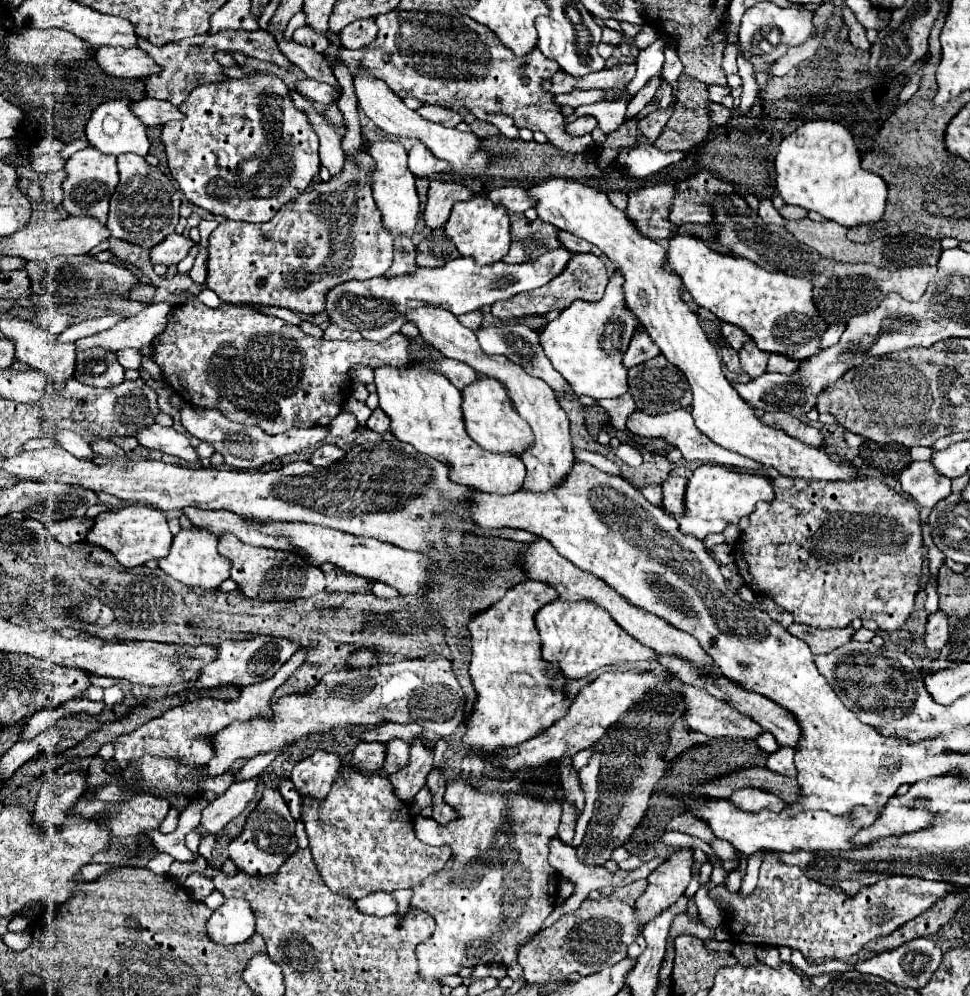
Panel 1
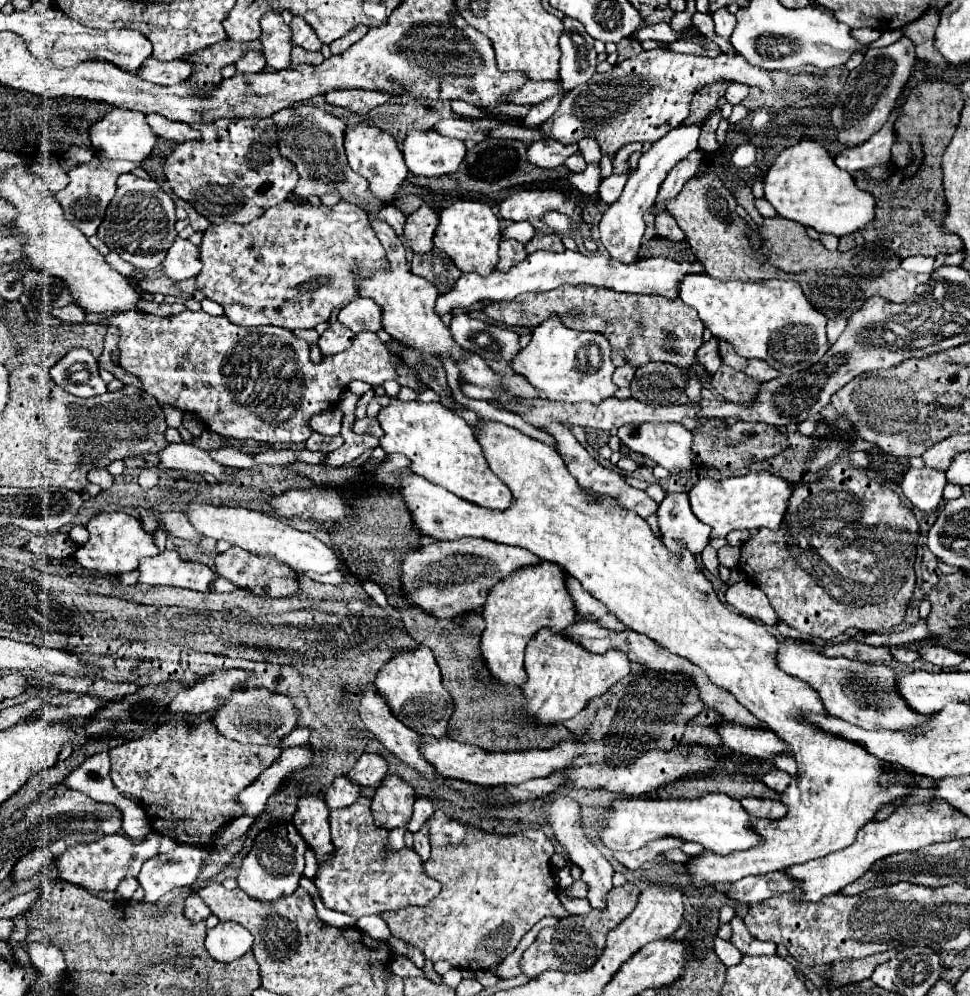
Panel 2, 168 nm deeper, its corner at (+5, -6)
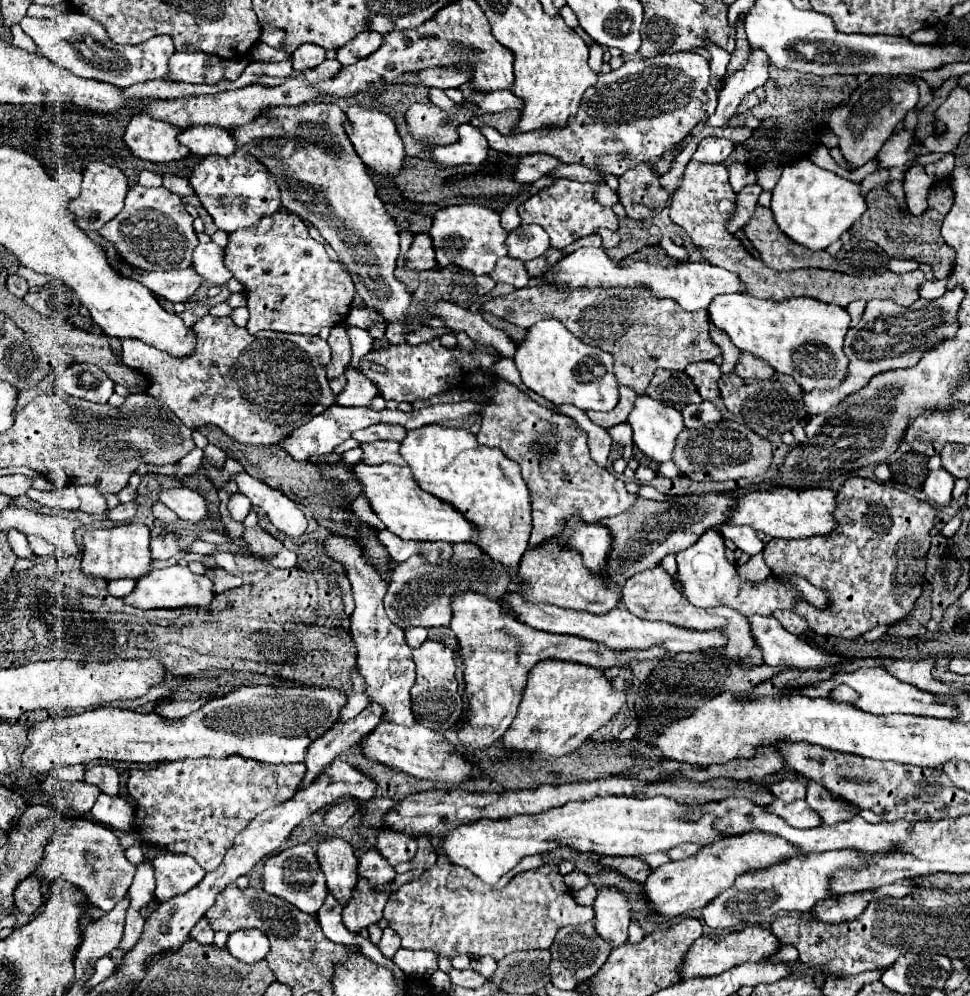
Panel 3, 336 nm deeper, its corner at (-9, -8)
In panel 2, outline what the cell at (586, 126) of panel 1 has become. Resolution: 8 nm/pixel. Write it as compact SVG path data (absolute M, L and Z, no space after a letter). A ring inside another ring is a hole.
M544 137L536 143L530 145L528 149L528 161L536 167L558 167L558 165L564 165L566 157L572 155L574 151L578 151L578 145L564 145L564 143L558 143L550 137Z

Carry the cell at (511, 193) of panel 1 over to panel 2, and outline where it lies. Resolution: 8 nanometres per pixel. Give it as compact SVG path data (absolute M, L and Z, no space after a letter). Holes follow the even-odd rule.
M532 189L532 191L518 191L510 197L506 197L500 203L500 215L508 221L530 221L534 229L552 233L542 221L542 213L558 209L574 219L580 219L580 207L572 201L568 201L560 191L554 189Z

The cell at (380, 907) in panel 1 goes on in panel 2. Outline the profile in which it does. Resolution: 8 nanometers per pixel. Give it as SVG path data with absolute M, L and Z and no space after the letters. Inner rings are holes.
M370 915L370 917L356 919L356 925L358 925L358 929L362 929L364 933L368 933L374 939L386 941L390 937L390 929L386 927L386 921L382 919L382 915Z

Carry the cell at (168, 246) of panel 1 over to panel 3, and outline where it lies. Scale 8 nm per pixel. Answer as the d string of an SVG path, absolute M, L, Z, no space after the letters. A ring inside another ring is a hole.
M200 243L194 251L192 267L212 285L224 285L232 277L232 273L224 265L224 249L220 249L216 243Z

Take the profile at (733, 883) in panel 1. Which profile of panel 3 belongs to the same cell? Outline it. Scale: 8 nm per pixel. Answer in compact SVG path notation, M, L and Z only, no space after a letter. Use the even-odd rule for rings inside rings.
M746 927L738 933L726 933L726 935L702 935L688 951L686 955L686 963L684 963L684 971L682 971L682 979L688 977L710 977L710 975L718 975L724 973L736 965L742 963L756 963L760 959L768 959L772 957L778 949L782 947L780 939L764 927Z

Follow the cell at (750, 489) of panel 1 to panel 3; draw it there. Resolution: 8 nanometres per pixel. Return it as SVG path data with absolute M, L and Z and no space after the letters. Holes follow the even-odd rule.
M762 489L762 491L748 491L740 493L736 499L736 509L730 511L730 525L750 525L754 531L762 531L768 537L782 537L782 539L800 539L800 537L814 537L814 535L830 535L838 521L834 519L836 509L836 491L834 489Z

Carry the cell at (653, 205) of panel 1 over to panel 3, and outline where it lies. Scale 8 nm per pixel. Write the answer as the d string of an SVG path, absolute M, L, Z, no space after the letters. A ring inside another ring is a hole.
M704 137L698 145L698 157L704 163L722 163L734 149L734 141L724 137Z

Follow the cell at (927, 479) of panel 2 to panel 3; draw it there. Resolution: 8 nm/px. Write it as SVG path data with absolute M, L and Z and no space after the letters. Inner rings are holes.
M938 469L928 473L922 491L928 495L930 501L938 505L948 505L952 501L952 487L954 487L954 477L946 469Z

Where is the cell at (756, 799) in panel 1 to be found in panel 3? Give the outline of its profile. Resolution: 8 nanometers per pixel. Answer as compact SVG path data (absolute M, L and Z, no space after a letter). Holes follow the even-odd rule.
M776 799L766 809L772 813L778 813L784 821L788 821L788 825L792 825L796 829L810 829L810 827L822 825L822 819L808 807L806 801L792 801L792 803L784 805L782 801Z

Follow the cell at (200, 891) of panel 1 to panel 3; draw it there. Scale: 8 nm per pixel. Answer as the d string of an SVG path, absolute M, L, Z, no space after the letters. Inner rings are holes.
M200 919L200 921L196 923L196 929L192 929L190 939L196 941L196 943L200 943L200 945L210 945L210 943L212 943L214 931L212 931L212 927L208 925L206 919Z

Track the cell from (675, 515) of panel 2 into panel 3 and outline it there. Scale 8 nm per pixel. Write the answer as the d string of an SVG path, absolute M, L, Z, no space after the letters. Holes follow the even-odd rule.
M708 529L690 549L684 549L676 555L676 561L678 561L678 571L676 571L676 581L682 585L682 593L684 597L688 597L688 601L696 607L718 607L718 605L728 605L732 609L736 609L738 613L742 613L744 617L748 615L766 615L770 617L776 609L792 609L796 605L798 599L804 599L808 601L812 607L816 609L826 609L830 605L830 597L828 597L828 591L820 589L820 587L814 587L810 581L806 581L804 577L796 577L796 575L790 575L788 579L786 577L780 577L780 575L774 575L770 573L764 581L758 581L758 583L752 583L752 581L742 581L738 571L736 571L736 563L730 563L726 559L726 547L724 547L724 537L716 531L716 529Z

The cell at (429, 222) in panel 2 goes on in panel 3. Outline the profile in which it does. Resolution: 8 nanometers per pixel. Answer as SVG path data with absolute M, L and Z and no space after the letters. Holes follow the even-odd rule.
M426 233L414 235L414 243L406 253L404 269L420 273L420 271L428 271L428 269L434 269L434 267L438 267L438 265L436 265L436 259L434 259L434 247L432 247L430 235L426 235Z

